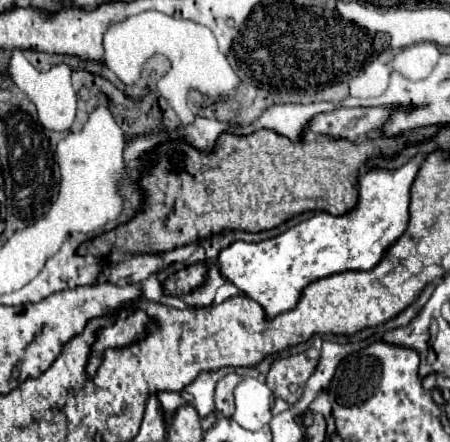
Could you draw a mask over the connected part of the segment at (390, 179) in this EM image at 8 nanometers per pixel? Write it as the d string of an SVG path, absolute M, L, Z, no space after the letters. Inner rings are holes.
M415 156L393 172L381 168L363 172L359 176L359 202L345 216L315 212L309 220L289 228L277 238L257 244L233 242L217 258L219 274L235 284L247 298L255 300L263 308L265 318L271 320L293 310L303 288L311 282L347 270L369 270L377 266L407 228L409 190L421 164L423 156Z

